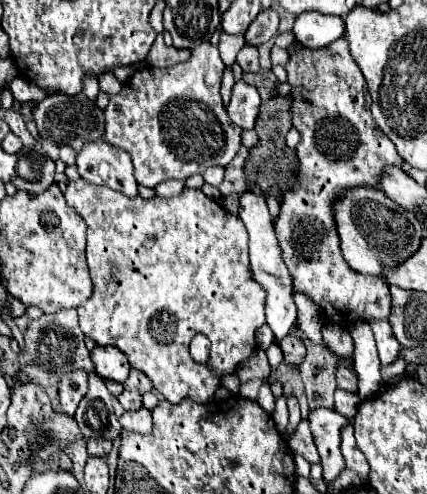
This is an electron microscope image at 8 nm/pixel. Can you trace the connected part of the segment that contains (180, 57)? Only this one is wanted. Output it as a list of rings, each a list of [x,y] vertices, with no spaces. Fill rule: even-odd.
[[[159,33],[148,53],[148,57],[144,59],[146,65],[150,67],[172,67],[178,63],[188,61],[192,55],[190,49],[176,49],[176,47],[166,47],[164,45],[163,33]]]

